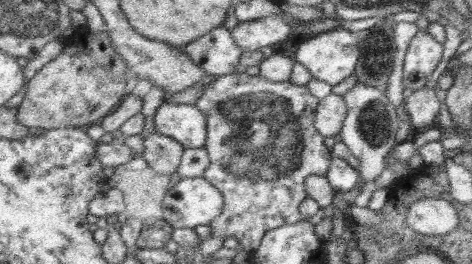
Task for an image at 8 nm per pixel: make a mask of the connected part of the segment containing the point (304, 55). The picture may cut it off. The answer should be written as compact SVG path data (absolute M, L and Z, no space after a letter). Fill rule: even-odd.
M335 29L315 34L314 37L300 43L294 58L295 62L306 66L315 79L323 80L334 87L351 74L355 74L357 63L361 58L361 49L354 33L345 29Z

